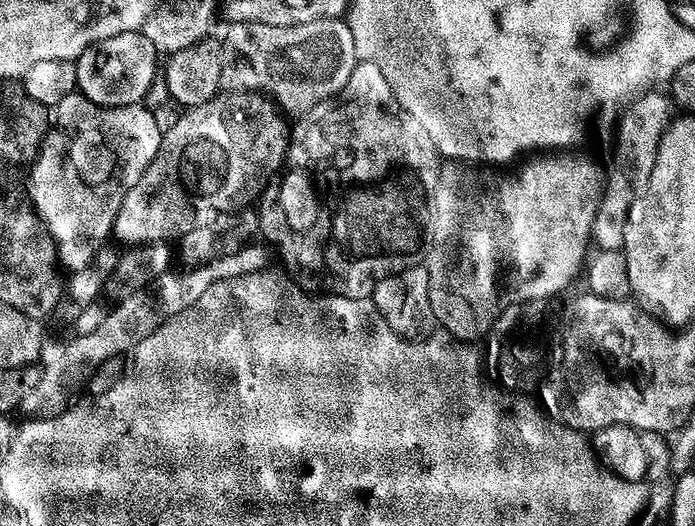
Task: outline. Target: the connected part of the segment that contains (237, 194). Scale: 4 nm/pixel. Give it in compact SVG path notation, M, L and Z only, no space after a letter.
M248 92L217 94L211 100L181 111L174 126L160 137L158 154L146 166L142 178L122 198L118 218L112 231L124 246L147 246L176 242L207 224L215 224L222 216L239 213L257 199L269 180L279 173L288 152L290 128L267 97Z

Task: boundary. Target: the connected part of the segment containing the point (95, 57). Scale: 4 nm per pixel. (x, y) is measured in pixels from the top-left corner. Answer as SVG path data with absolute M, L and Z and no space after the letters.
M142 33L114 34L114 38L90 46L74 61L76 87L87 100L103 108L141 103L158 69L156 59L155 46Z

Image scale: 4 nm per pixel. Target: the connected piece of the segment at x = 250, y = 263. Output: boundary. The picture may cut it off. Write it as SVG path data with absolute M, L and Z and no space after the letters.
M249 242L229 256L211 260L210 263L203 264L201 268L184 270L181 276L172 276L173 274L161 276L159 280L155 281L151 290L139 292L119 301L113 307L116 309L105 315L104 321L100 326L95 327L95 331L81 336L73 335L72 341L49 364L43 365L42 396L44 392L45 412L43 415L48 418L63 415L68 408L72 407L74 401L79 397L76 395L82 392L88 380L100 366L110 358L123 357L125 354L131 353L132 349L138 346L138 342L142 342L142 338L150 338L150 334L154 334L154 330L158 330L158 326L162 326L162 322L174 318L174 314L182 314L182 310L194 306L194 302L198 302L198 298L214 282L226 278L236 278L251 272L265 271L269 267L269 249L263 243L260 243L261 245L256 243Z

